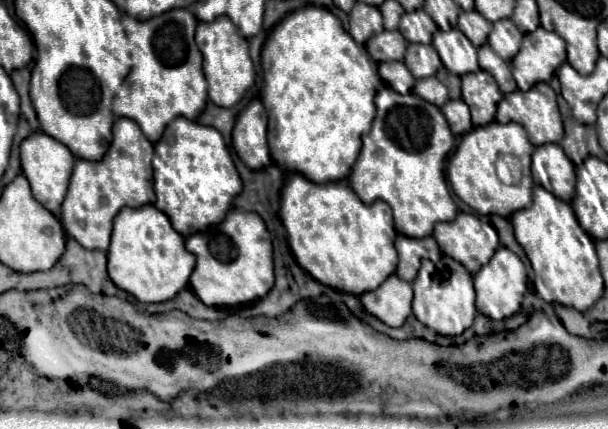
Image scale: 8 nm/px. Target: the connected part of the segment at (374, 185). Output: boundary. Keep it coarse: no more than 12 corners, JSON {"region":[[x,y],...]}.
{"region":[[384,86],[352,166],[364,204],[400,234],[458,214],[438,106]]}

